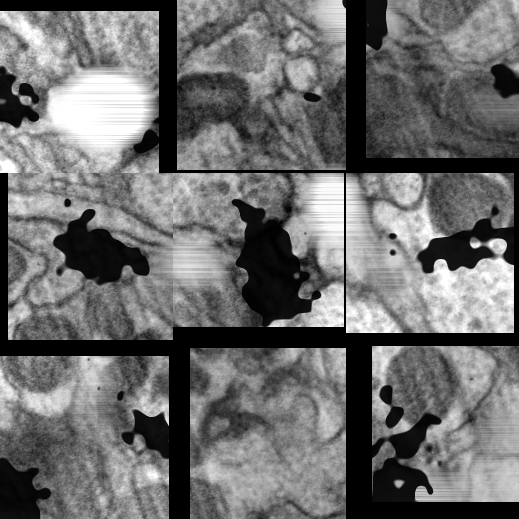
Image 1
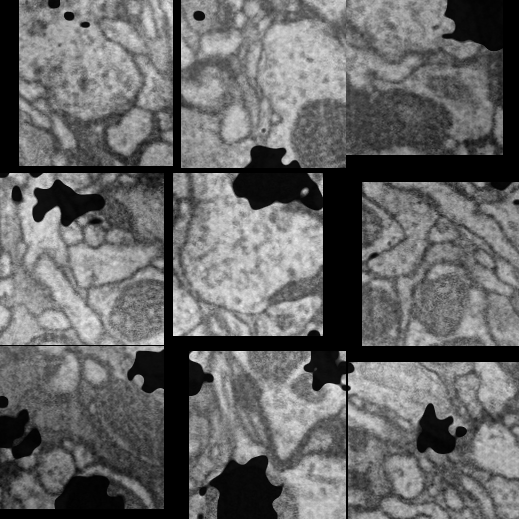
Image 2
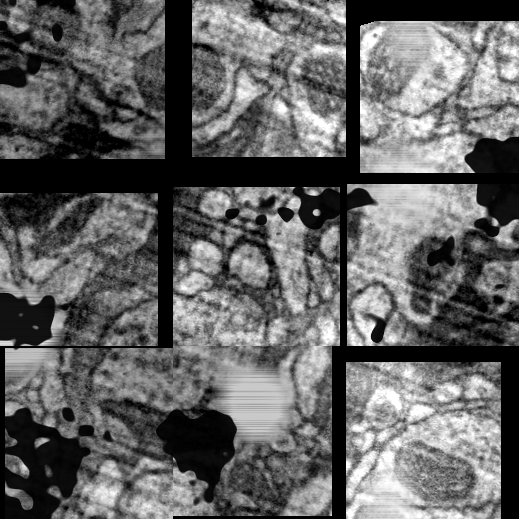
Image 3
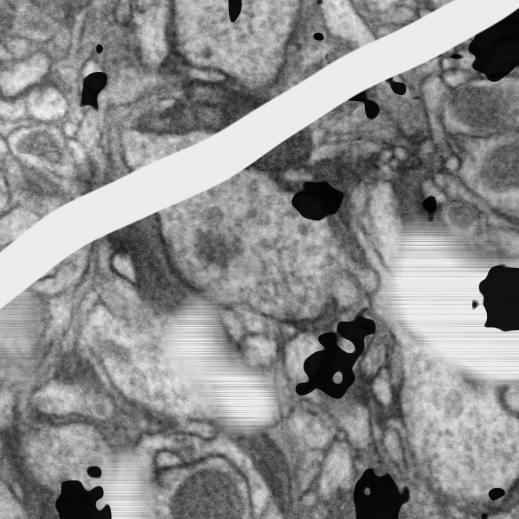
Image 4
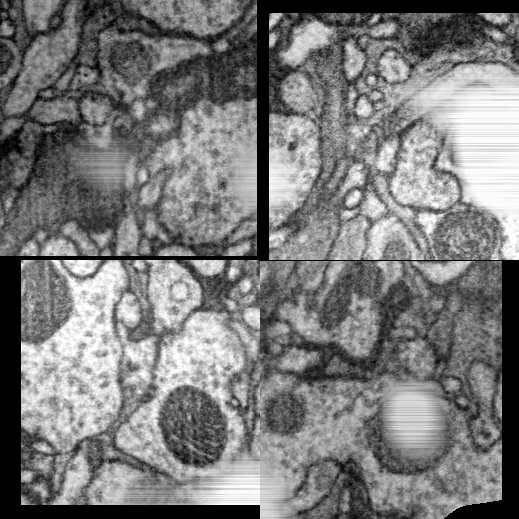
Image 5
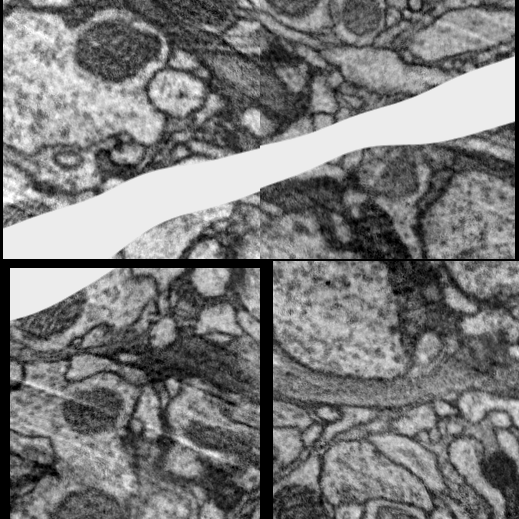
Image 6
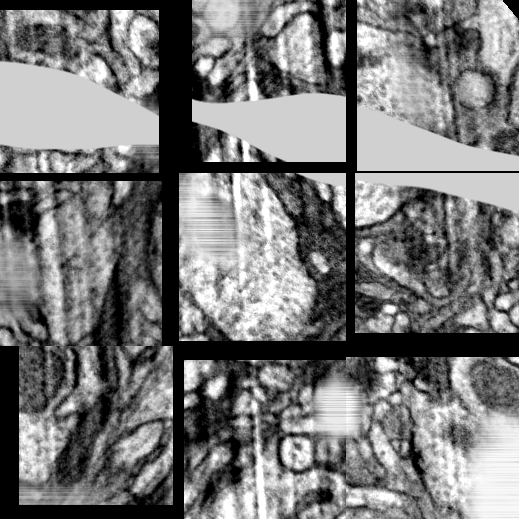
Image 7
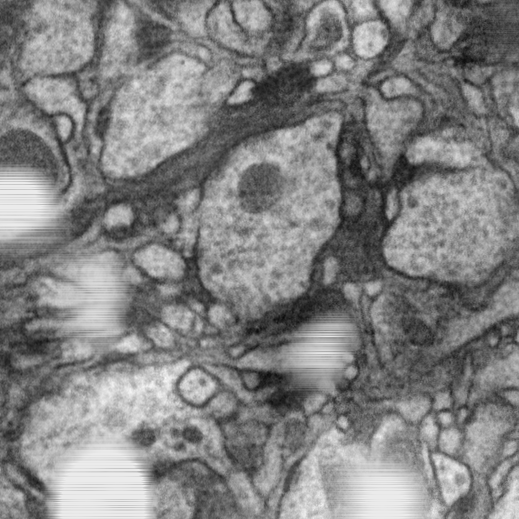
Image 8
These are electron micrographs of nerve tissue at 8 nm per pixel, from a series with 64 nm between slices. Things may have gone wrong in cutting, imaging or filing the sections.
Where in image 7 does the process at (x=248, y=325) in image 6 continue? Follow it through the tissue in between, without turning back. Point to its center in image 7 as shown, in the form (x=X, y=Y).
(x=191, y=319)

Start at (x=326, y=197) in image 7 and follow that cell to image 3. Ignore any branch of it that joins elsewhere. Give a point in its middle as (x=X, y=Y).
(x=145, y=463)

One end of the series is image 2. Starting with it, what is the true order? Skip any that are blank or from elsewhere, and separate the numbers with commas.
2, 1, 5, 6, 3, 4, 8, 7

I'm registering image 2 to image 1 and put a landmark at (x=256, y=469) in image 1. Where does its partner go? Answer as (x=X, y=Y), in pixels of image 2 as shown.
(x=337, y=493)

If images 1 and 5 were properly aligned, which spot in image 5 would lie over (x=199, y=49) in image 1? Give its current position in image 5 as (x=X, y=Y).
(x=175, y=36)

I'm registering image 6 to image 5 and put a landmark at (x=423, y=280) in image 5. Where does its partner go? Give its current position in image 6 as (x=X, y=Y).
(x=241, y=517)

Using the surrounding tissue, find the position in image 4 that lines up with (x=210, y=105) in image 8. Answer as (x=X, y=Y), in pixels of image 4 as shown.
(x=136, y=298)

